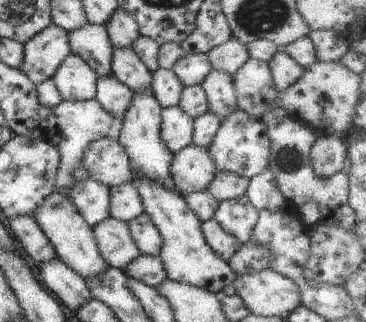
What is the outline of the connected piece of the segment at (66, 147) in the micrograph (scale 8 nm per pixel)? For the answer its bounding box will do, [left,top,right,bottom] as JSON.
[43,98,115,199]

